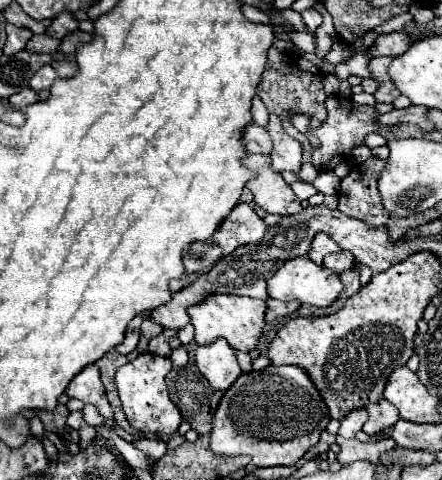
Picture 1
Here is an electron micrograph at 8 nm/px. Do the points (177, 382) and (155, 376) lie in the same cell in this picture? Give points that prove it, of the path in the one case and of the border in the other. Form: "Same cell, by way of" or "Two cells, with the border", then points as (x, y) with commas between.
Two cells, with the border (172, 369), (166, 376), (166, 384), (169, 397), (175, 404), (175, 407), (181, 412), (182, 420)

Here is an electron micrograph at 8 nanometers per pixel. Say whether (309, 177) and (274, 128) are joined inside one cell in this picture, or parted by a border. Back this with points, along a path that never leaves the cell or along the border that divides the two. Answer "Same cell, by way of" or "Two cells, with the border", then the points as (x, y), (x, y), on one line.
Two cells, with the border (295, 172), (297, 172), (299, 170), (299, 167), (301, 166), (301, 159), (303, 154), (302, 145), (297, 140)

